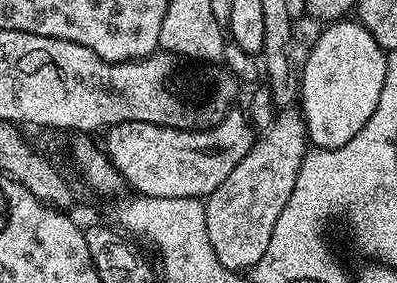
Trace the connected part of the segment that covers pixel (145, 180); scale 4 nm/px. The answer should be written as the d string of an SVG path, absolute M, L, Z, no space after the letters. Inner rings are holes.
M233 109L208 129L172 129L155 123L124 121L109 126L104 137L105 156L128 188L130 185L133 191L147 197L205 199L247 155L255 140L255 130L242 110L240 113Z

